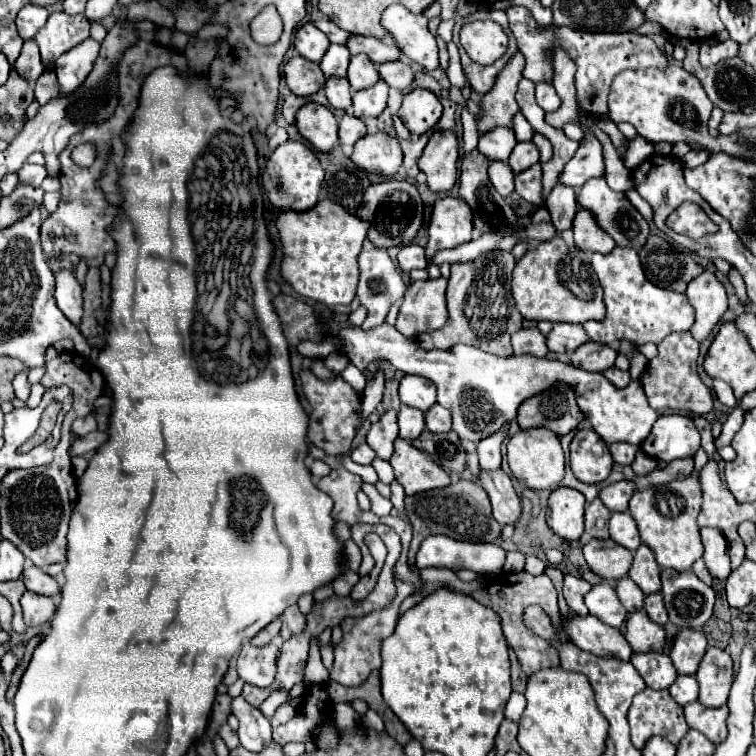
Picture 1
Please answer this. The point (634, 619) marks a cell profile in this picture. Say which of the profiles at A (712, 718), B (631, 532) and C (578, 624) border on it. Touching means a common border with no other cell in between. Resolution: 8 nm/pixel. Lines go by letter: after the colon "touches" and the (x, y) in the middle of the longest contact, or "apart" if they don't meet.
A: apart
B: apart
C: touches (628, 641)

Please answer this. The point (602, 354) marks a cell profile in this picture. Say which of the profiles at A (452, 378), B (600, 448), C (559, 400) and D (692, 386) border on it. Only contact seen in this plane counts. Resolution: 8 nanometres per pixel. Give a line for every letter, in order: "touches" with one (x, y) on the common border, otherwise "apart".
A: touches (584, 369)
B: apart
C: apart
D: apart

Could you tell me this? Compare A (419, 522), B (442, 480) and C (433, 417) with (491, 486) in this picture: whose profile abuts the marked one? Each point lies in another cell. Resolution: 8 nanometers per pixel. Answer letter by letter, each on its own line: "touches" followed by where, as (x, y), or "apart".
A: touches (490, 504)
B: apart
C: apart

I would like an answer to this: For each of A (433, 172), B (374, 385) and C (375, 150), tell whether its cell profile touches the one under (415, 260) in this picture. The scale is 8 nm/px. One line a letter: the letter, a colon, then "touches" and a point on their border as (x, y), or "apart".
A: apart
B: apart
C: apart

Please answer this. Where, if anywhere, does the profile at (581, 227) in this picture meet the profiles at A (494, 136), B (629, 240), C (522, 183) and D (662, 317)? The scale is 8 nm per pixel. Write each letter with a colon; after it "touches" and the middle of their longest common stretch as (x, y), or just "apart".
A: apart
B: touches (598, 223)
C: apart
D: touches (601, 252)

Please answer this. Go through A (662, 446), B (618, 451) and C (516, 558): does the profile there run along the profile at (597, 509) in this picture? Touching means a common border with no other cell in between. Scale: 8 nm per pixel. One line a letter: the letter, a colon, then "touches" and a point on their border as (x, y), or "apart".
A: apart
B: apart
C: apart

